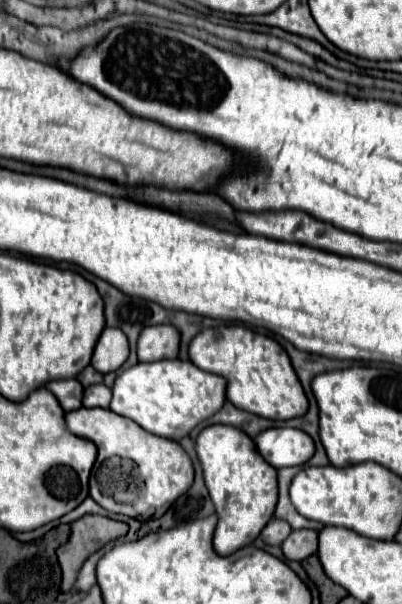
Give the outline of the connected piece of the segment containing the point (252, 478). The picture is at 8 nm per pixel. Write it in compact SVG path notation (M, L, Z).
M231 425L205 427L197 437L197 455L219 517L213 547L219 555L231 555L253 543L273 517L277 505L277 469L263 461L253 439Z

